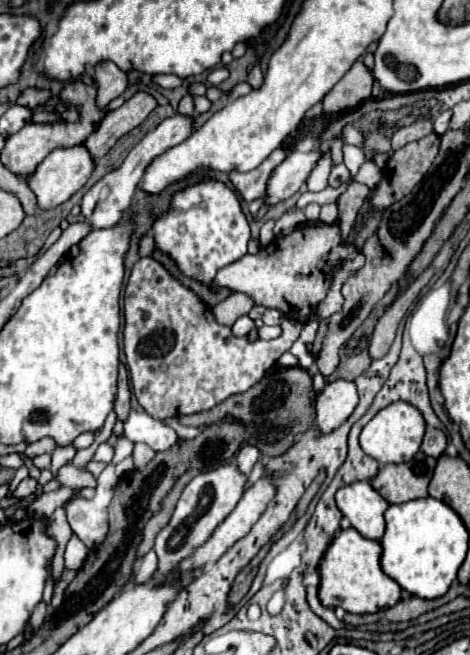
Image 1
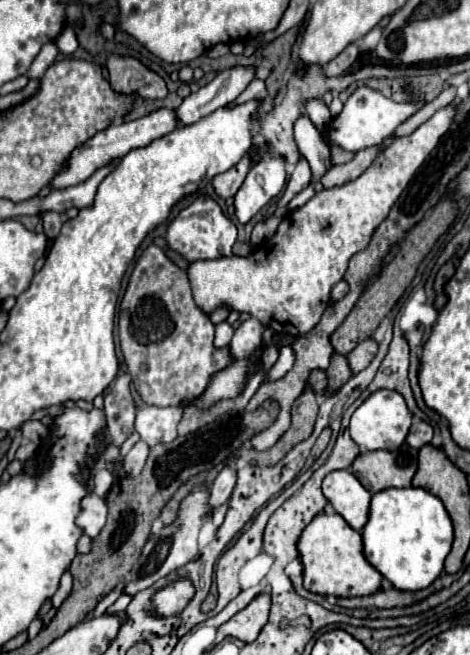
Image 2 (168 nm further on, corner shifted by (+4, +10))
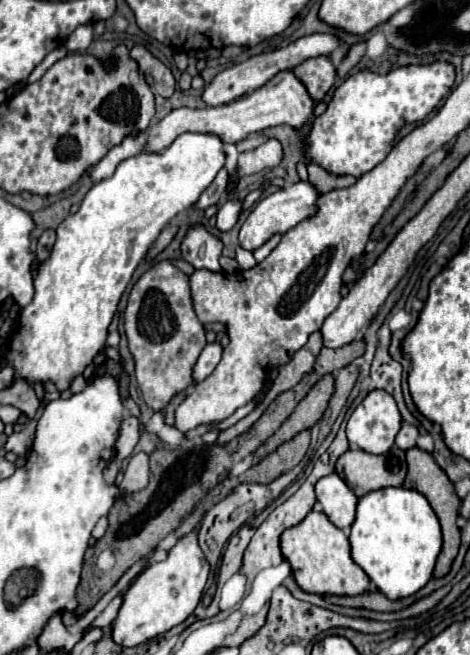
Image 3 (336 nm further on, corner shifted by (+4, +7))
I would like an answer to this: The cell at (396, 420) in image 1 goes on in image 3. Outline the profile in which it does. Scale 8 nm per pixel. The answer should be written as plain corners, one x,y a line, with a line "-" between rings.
375,389
351,413
351,417
347,421
347,439
349,439
351,447
381,455
381,453
391,451
391,447
395,445
395,437
397,437
399,429
401,429
401,415
399,415
395,399
387,391

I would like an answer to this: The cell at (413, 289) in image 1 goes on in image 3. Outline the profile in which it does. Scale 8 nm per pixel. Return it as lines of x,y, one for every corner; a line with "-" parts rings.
353,363
335,373
335,393
333,393
333,397
329,401
329,407
327,407
327,411
325,411
323,419
321,419
321,439
325,439
331,433
331,427
335,423
339,411
347,403
347,397
349,397
351,389
353,389
357,377
359,377
359,367
353,365

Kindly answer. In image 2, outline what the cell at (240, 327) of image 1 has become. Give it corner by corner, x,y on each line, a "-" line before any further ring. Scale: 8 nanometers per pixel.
221,322
221,324
215,328
215,348
225,348
225,346
229,346
231,336
233,336
233,328
231,328
227,322

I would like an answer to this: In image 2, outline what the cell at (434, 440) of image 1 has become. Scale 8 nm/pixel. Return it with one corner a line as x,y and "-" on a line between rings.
417,422
417,424
411,426
409,436
407,436
405,442
413,448
421,448
421,446
429,444
431,438
433,438
433,428
427,422

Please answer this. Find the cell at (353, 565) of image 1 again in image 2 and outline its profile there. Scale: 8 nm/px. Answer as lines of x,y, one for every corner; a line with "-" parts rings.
317,514
297,540
303,564
303,586
315,594
333,596
367,596
381,588
381,574
365,560
361,534
353,530
339,514

